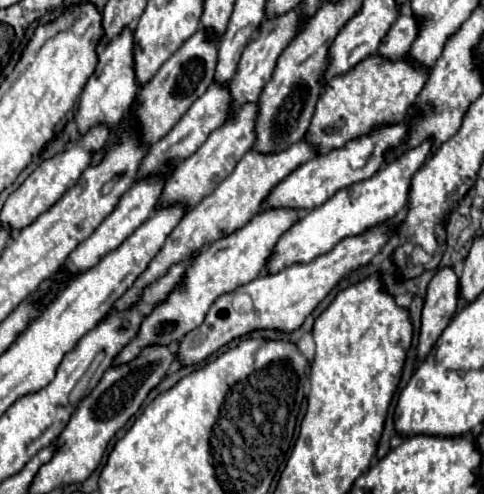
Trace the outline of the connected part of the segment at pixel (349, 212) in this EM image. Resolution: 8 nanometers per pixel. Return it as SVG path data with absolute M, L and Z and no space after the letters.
M424 141L422 145L404 151L402 155L394 157L384 167L380 167L370 179L350 185L348 189L340 189L324 205L320 205L312 211L304 211L300 215L300 219L274 245L272 253L266 259L266 271L272 275L294 263L310 263L312 259L334 249L336 243L342 241L344 237L360 235L376 225L382 225L384 221L392 219L392 217L396 217L406 207L410 179L430 157L430 147L432 147L432 143Z

